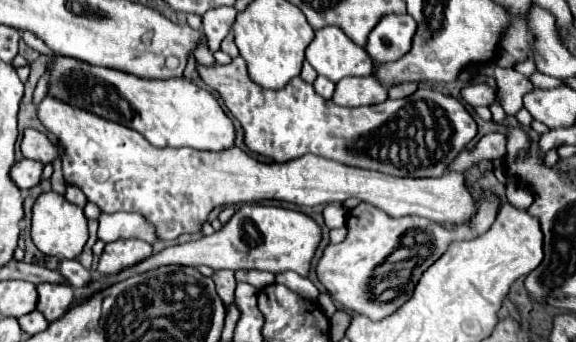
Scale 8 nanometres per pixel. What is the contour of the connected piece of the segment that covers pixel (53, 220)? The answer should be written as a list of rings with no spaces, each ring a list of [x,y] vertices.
[[[44,192],[36,198],[32,206],[32,242],[38,250],[48,256],[58,258],[76,258],[88,240],[88,226],[86,216],[80,206],[68,202],[62,194]]]

